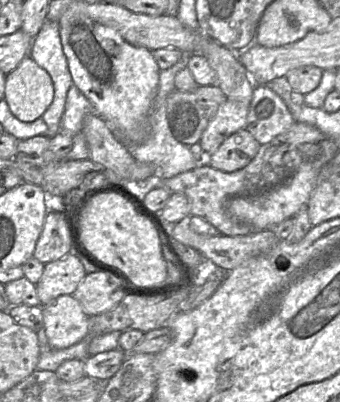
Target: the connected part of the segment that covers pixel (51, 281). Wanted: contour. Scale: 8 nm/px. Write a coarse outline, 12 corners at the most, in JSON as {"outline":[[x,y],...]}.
{"outline":[[72,251],[45,264],[40,306],[72,295],[86,274]]}

